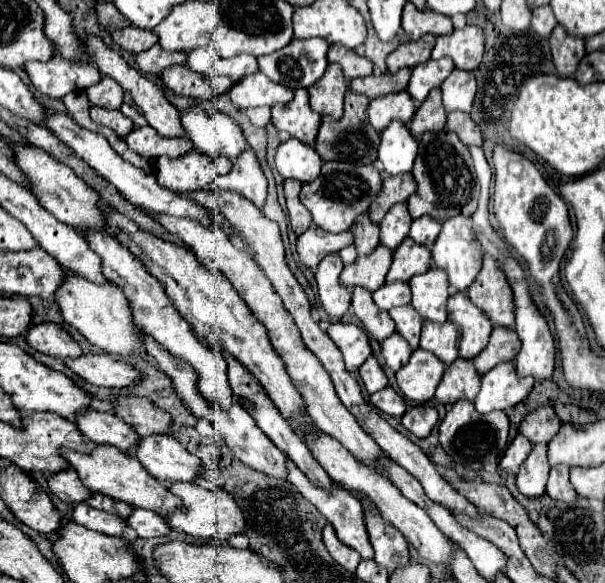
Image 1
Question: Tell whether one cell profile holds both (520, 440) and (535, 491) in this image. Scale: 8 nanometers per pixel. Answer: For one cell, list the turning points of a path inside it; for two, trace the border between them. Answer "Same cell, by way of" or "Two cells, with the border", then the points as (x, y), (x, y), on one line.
Two cells, with the border (516, 474), (518, 474), (518, 470), (521, 468), (521, 465), (525, 462), (525, 459), (527, 459), (529, 453), (532, 451), (533, 444)

